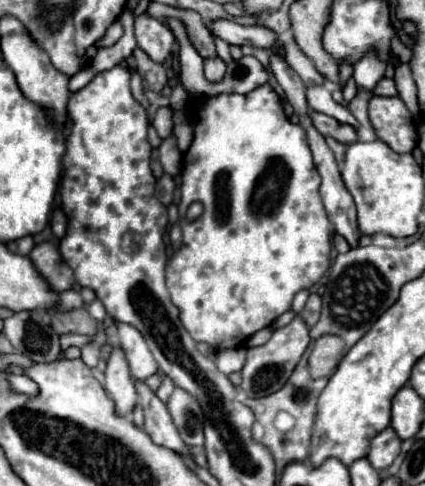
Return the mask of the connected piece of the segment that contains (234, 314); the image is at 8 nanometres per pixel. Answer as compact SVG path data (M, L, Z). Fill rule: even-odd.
M261 85L253 89L251 93L245 95L217 95L209 97L203 101L203 105L197 109L195 115L195 137L185 153L185 169L181 173L181 203L179 203L179 223L183 229L183 243L181 247L171 255L165 267L165 277L167 277L167 289L171 303L179 309L179 319L187 333L199 343L207 343L213 353L223 351L223 349L233 349L243 345L253 333L257 333L263 327L269 327L279 315L291 309L295 293L301 289L313 287L321 275L329 269L329 253L331 253L331 221L327 219L327 211L323 211L323 201L319 195L319 173L315 171L313 159L311 159L311 149L307 147L307 135L303 127L293 125L285 113L283 105L277 97L277 93L269 85ZM193 201L203 203L203 215L195 221L187 219L187 207Z

